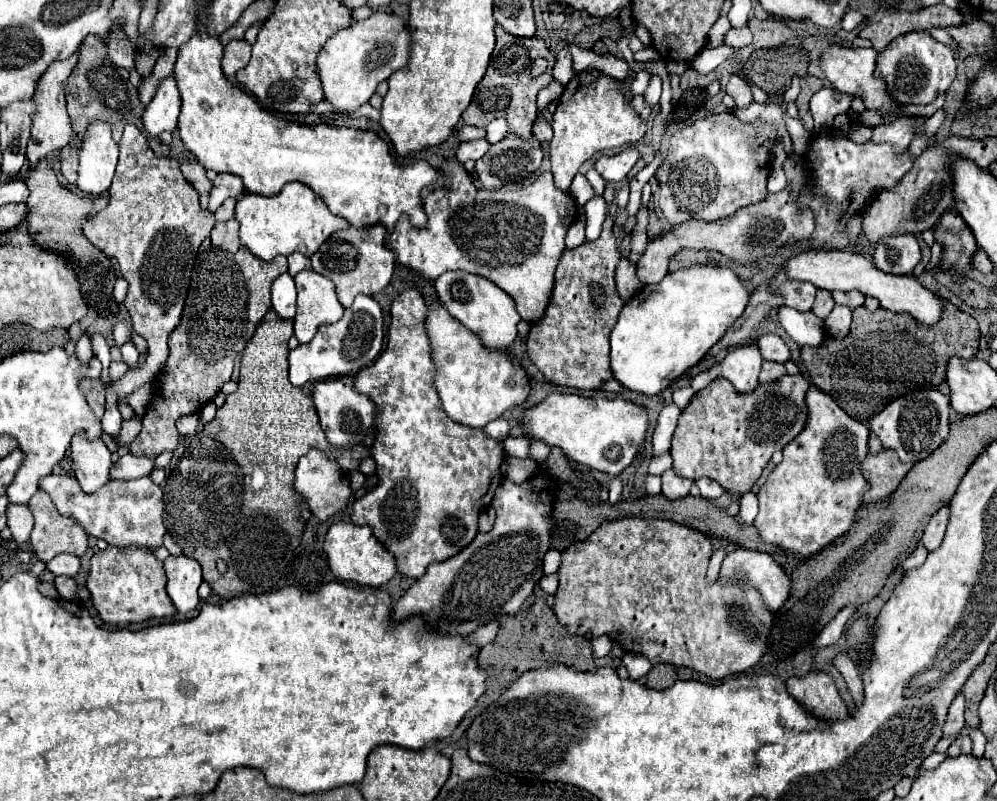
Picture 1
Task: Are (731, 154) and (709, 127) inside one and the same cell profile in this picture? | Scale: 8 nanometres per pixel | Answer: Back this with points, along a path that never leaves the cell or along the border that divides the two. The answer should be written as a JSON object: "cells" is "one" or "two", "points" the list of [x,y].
{"cells":"one","points":[[716,136]]}

